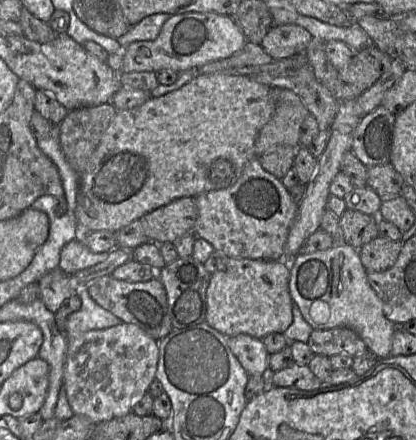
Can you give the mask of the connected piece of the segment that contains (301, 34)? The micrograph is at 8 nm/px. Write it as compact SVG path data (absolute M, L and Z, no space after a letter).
M299 25L273 26L262 40L261 47L273 59L285 59L303 54L312 38L310 32Z

